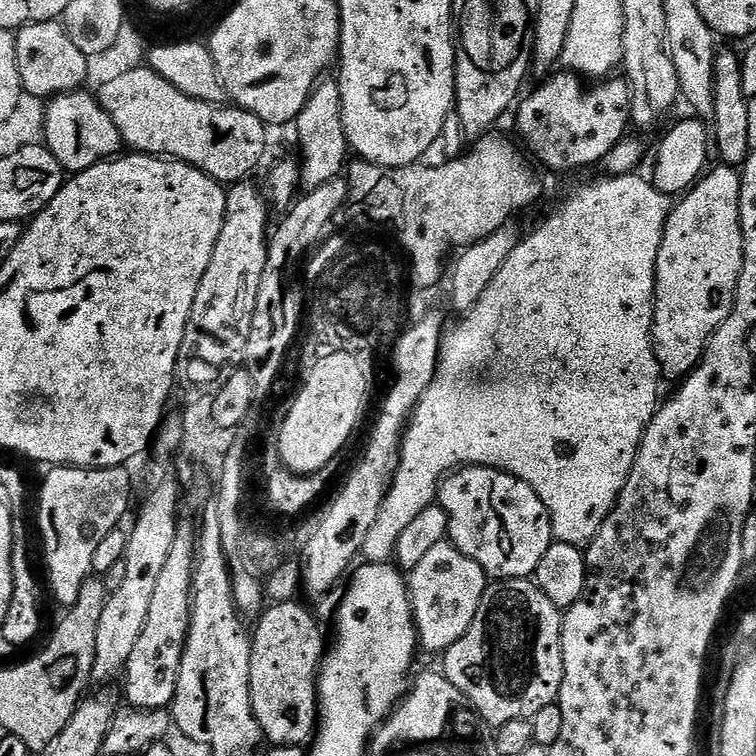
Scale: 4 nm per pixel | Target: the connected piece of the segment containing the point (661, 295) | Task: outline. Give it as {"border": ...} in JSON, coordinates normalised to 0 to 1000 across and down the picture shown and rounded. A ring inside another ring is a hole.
{"border":[[[968,220],[951,221],[943,221],[910,250],[898,266],[901,270],[896,269],[890,274],[878,300],[878,319],[870,333],[868,353],[868,414],[862,427],[862,456],[873,480],[873,491],[880,499],[903,500],[926,480],[942,443],[974,403],[974,380],[984,351],[984,311],[979,303],[979,228]]]}

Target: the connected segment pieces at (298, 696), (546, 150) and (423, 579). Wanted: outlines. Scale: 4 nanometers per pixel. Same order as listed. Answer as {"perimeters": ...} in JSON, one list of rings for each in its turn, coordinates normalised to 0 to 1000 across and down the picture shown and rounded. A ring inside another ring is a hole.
{"perimeters":[[[[365,796],[358,803],[343,816],[344,827],[340,828],[339,836],[336,831],[333,841],[331,876],[333,938],[339,954],[344,956],[348,978],[356,985],[390,989],[406,985],[421,967],[421,896],[431,866],[431,851],[429,852],[429,841],[423,837],[422,823],[397,800],[397,796]]],[[[741,93],[726,99],[716,110],[721,110],[716,116],[706,118],[698,128],[694,126],[685,138],[688,149],[683,153],[683,169],[696,196],[698,189],[697,200],[716,218],[720,216],[735,228],[757,228],[761,222],[778,222],[782,217],[792,218],[798,214],[810,202],[812,193],[817,193],[832,179],[831,169],[836,164],[836,119],[831,115],[829,104],[815,104],[804,103],[784,110],[788,111],[784,116],[772,116],[774,107],[755,93]]],[[[597,717],[579,720],[563,731],[563,738],[560,738],[558,743],[554,743],[553,749],[542,757],[545,810],[550,813],[550,835],[560,861],[562,857],[566,862],[591,864],[593,857],[601,854],[601,849],[606,849],[606,844],[619,837],[643,798],[643,790],[648,783],[646,771],[648,763],[638,754],[638,749],[632,749],[627,738],[611,733],[611,728],[606,728]]]]}

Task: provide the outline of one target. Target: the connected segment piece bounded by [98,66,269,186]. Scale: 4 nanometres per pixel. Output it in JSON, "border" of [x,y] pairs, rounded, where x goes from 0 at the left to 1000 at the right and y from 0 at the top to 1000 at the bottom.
{"border":[[[197,87],[177,90],[169,98],[163,98],[161,103],[142,110],[131,118],[130,127],[151,167],[156,167],[160,187],[168,194],[171,190],[176,202],[239,212],[242,217],[282,233],[298,246],[327,239],[332,234],[328,231],[343,220],[344,210],[349,206],[349,194],[354,190],[356,171],[336,149],[327,148],[324,143],[274,138],[249,128]]]}

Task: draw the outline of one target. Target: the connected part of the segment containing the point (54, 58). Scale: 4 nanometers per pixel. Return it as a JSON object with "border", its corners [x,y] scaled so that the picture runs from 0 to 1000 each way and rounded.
{"border":[[[78,25],[34,32],[20,44],[26,112],[42,127],[85,127],[112,115],[118,75],[93,56],[90,41]]]}

